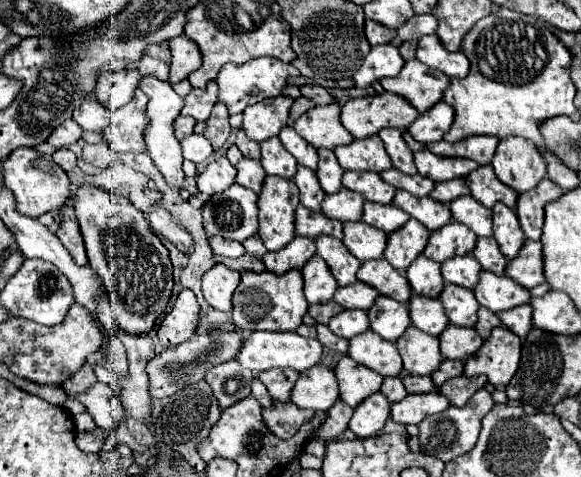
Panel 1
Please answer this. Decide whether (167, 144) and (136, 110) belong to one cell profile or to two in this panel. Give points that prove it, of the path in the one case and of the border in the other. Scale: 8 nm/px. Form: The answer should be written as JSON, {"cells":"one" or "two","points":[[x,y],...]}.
{"cells":"two","points":[[138,89],[142,90],[142,92],[144,92],[144,94],[146,94],[146,96],[149,98],[146,110],[148,127],[144,134],[147,152]]}

